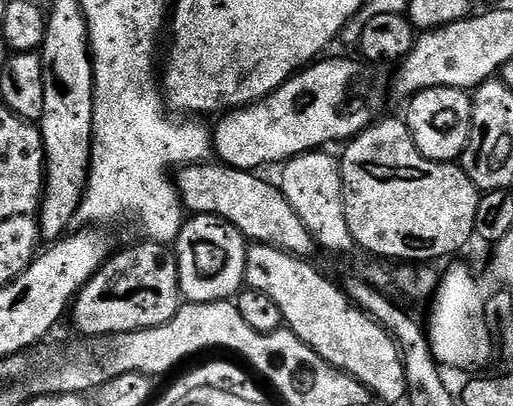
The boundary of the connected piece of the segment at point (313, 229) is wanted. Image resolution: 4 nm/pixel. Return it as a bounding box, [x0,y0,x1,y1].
[278,151,357,253]

